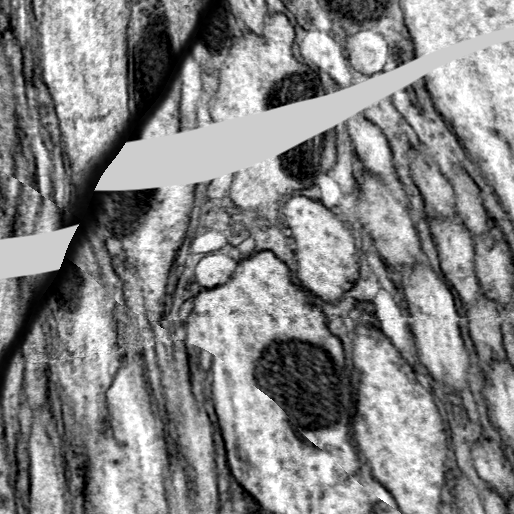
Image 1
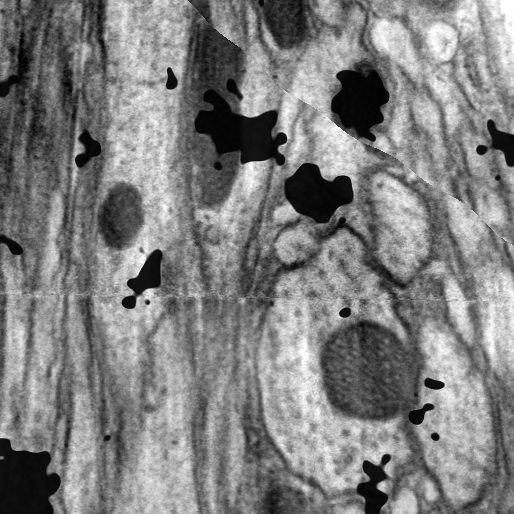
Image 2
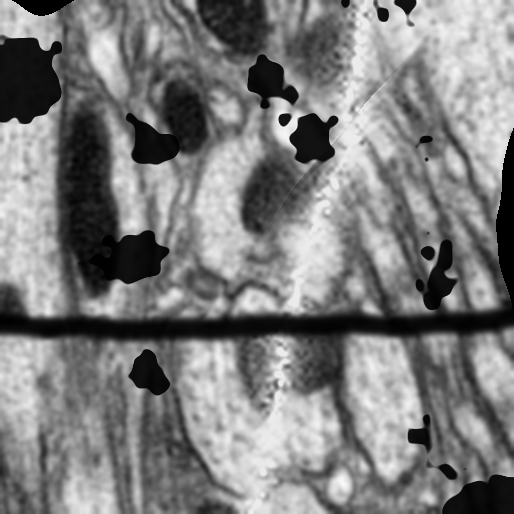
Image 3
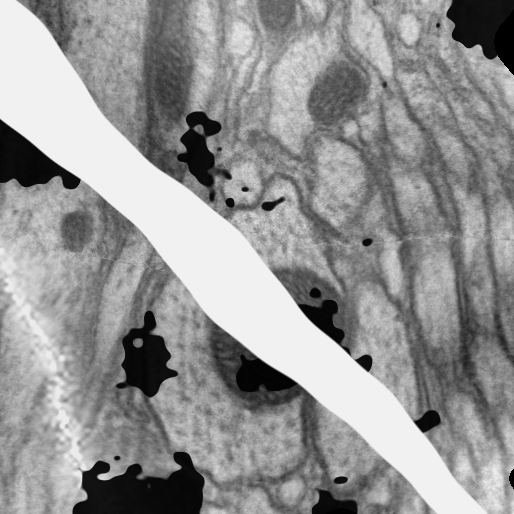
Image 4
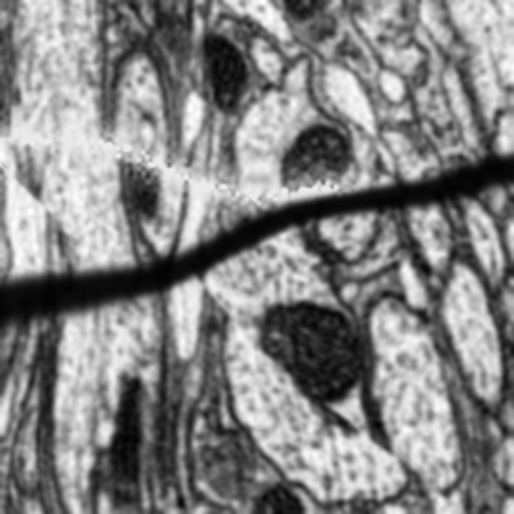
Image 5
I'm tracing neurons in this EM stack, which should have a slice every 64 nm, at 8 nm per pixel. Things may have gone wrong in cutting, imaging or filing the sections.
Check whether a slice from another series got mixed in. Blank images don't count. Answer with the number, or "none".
none

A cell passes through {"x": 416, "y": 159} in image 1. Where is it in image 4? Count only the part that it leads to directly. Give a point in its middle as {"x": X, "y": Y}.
{"x": 462, "y": 159}

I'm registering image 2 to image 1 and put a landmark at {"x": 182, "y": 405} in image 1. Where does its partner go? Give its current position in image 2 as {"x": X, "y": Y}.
{"x": 224, "y": 357}

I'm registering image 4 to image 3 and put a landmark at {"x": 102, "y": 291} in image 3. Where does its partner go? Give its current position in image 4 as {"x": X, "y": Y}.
{"x": 176, "y": 126}

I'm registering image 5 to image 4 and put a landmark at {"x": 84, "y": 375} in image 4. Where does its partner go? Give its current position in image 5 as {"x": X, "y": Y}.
{"x": 168, "y": 397}

